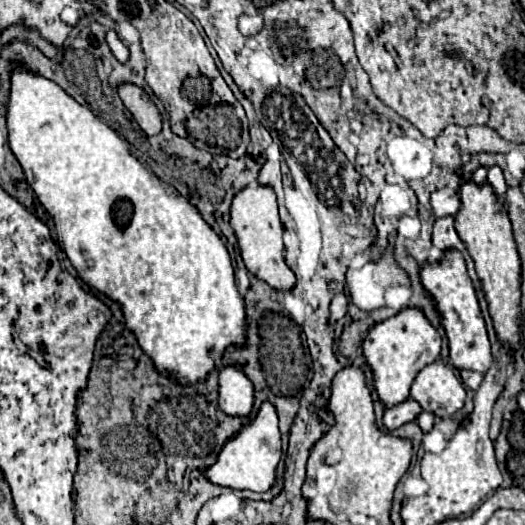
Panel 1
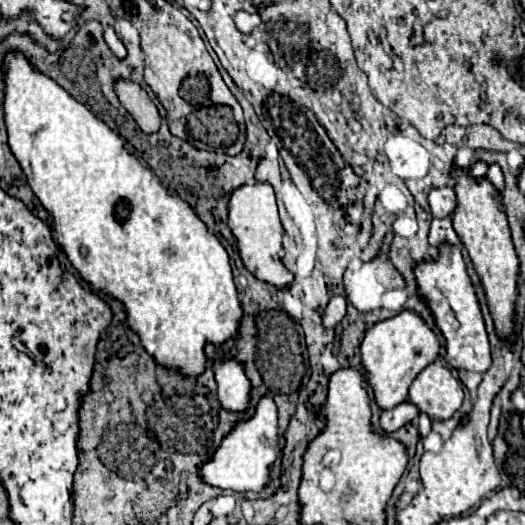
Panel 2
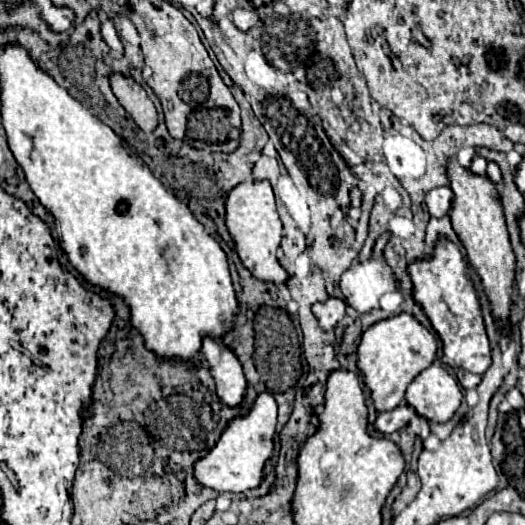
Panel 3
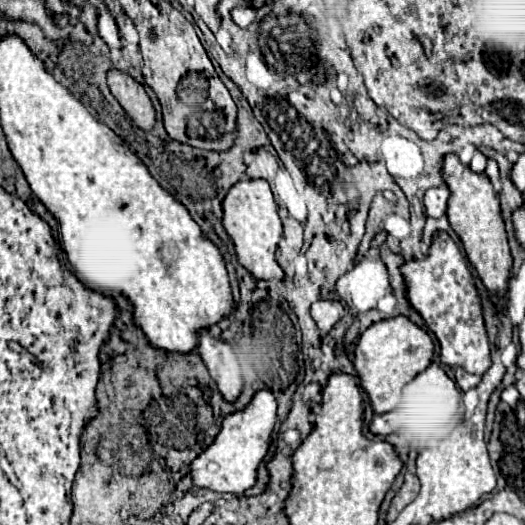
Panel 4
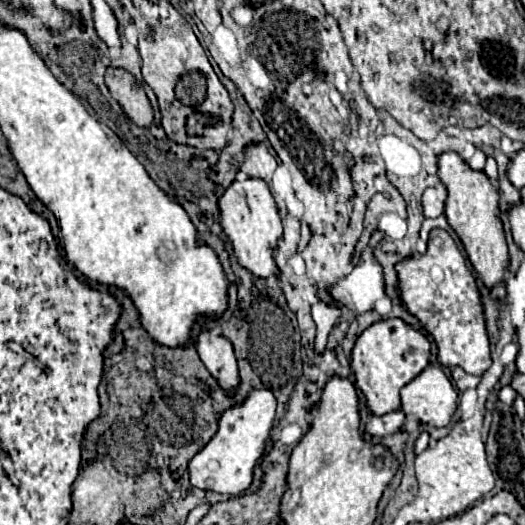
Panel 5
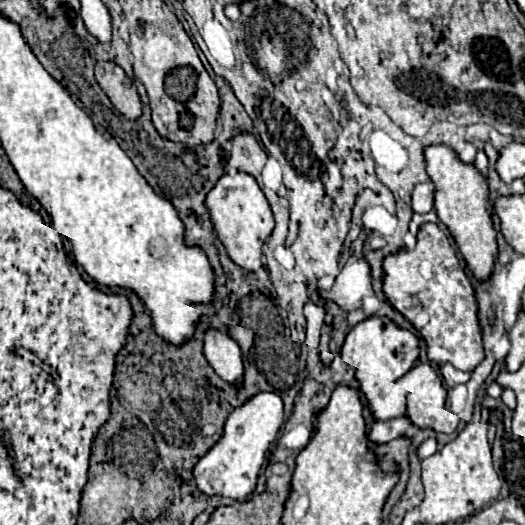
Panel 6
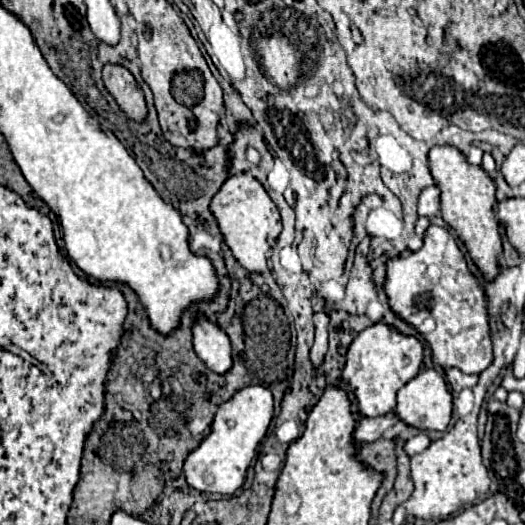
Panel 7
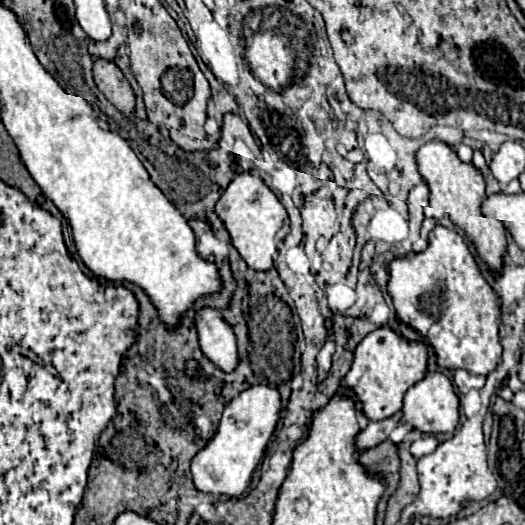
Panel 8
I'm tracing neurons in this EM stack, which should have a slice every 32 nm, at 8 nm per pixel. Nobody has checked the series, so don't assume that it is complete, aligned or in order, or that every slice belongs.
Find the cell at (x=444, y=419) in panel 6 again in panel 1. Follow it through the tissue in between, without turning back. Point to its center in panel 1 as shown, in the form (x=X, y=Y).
(x=438, y=389)

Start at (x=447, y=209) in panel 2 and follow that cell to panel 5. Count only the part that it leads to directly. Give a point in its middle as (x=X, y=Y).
(x=434, y=200)

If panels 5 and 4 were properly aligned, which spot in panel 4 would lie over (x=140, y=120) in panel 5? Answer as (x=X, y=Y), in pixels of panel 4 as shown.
(x=140, y=120)

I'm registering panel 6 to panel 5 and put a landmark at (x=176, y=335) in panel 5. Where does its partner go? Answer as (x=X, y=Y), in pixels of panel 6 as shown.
(x=184, y=339)

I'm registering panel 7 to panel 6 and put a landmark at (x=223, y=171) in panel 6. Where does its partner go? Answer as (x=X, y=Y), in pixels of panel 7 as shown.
(x=231, y=175)

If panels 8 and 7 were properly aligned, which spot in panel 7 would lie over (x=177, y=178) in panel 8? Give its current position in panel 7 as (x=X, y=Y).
(x=168, y=176)

